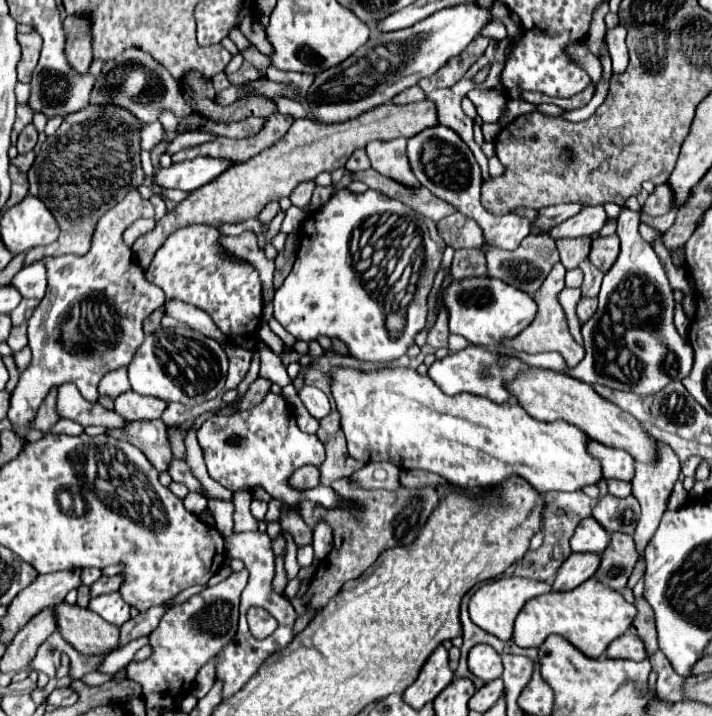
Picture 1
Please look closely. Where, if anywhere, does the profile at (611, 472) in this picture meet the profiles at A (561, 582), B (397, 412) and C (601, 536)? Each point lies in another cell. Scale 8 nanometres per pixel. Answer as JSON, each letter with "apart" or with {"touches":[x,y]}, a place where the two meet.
{"A":"apart","B":{"touches":[594,458]},"C":"apart"}

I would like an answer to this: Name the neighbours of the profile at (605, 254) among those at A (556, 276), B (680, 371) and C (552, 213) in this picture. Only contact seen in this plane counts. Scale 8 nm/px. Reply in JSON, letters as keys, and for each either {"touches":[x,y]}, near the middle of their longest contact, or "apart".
{"A":"apart","B":{"touches":[618,252]},"C":"apart"}

